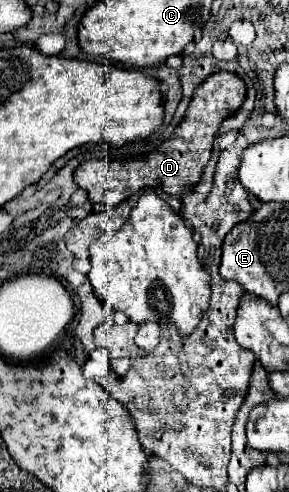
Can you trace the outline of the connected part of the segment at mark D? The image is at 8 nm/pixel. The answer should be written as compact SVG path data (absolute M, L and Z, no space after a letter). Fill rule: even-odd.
M215 72L199 88L187 108L183 122L175 128L173 136L164 141L154 151L140 157L127 160L109 160L107 158L83 162L75 172L75 182L79 188L87 190L87 196L93 204L117 206L129 196L141 192L143 188L163 190L171 196L179 196L185 188L199 184L201 174L211 158L211 148L215 134L225 118L235 114L247 96L245 82L233 72Z

